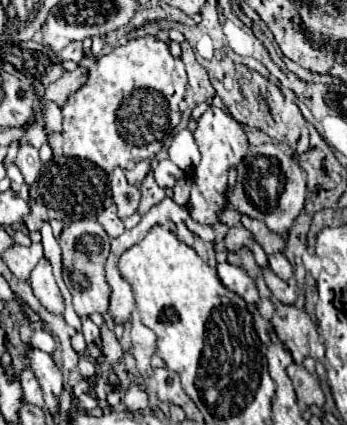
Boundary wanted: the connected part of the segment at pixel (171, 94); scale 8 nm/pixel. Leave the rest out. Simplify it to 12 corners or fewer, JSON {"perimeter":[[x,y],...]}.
{"perimeter":[[158,37],[96,61],[46,129],[54,153],[138,185],[180,123]]}

